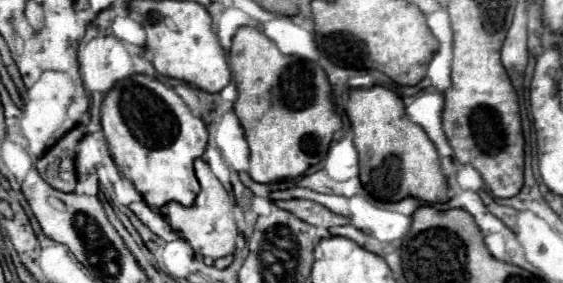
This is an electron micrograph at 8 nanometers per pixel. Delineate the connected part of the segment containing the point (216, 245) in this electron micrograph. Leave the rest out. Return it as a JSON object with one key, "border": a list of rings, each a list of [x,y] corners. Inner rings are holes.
{"border":[[[201,158],[195,160],[195,176],[201,184],[201,192],[195,198],[195,204],[185,208],[177,202],[167,204],[167,220],[171,228],[191,244],[191,248],[201,256],[211,256],[213,260],[229,256],[235,252],[235,240],[237,240],[237,226],[233,218],[233,204],[221,182],[213,176],[207,162]]]}

